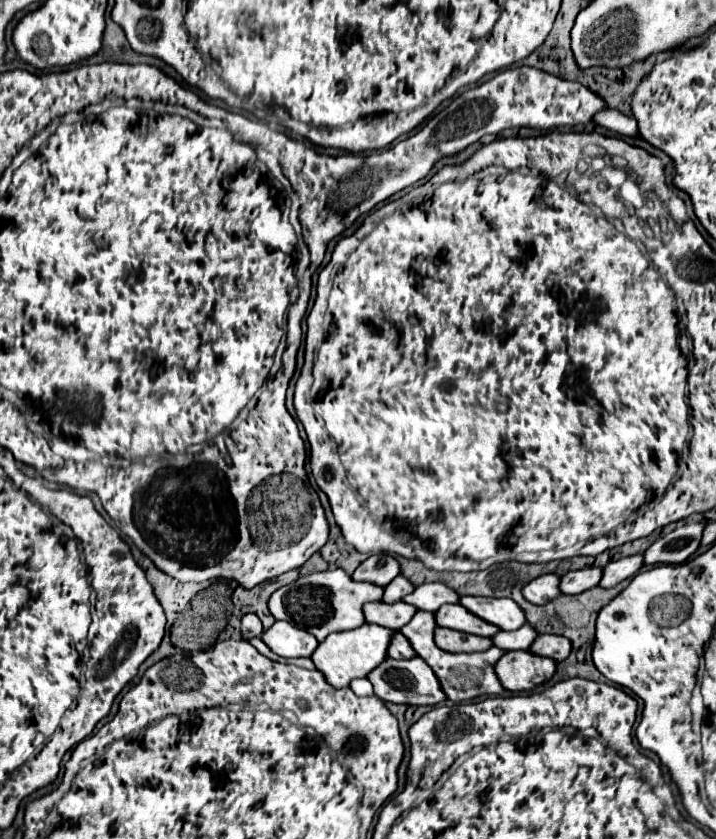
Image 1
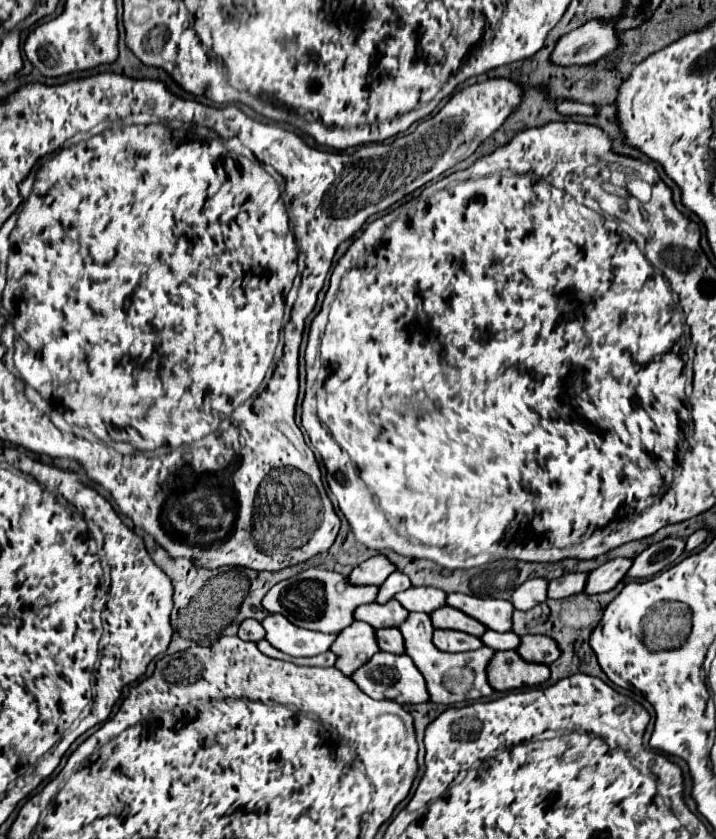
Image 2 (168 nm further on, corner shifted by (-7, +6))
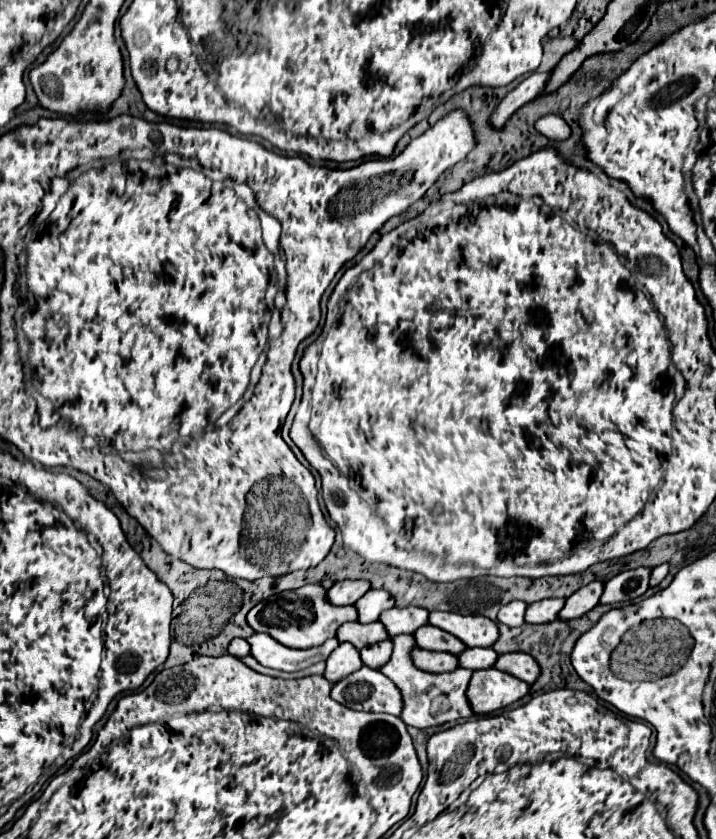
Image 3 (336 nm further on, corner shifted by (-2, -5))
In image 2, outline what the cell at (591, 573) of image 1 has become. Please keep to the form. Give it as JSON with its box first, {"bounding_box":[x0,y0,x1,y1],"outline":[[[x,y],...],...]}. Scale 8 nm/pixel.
{"bounding_box":[548,573,588,599],"outline":[[[570,573],[564,577],[558,577],[556,581],[550,581],[548,585],[548,597],[552,599],[564,599],[570,595],[576,595],[584,591],[588,581],[588,573]]]}

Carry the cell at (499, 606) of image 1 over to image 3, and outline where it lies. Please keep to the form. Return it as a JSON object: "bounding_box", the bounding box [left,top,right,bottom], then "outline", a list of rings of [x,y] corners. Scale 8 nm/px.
{"bounding_box":[429,612,497,648],"outline":[[[431,612],[429,624],[443,628],[445,632],[459,638],[467,648],[489,648],[497,638],[497,626],[483,616],[461,616],[453,612]]]}

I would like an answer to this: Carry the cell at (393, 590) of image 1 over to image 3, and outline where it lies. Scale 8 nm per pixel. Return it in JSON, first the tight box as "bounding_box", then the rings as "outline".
{"bounding_box":[355,590,395,624],"outline":[[[369,590],[367,596],[363,596],[359,604],[355,604],[357,620],[363,624],[375,622],[383,610],[393,608],[393,606],[395,606],[395,600],[385,590]]]}

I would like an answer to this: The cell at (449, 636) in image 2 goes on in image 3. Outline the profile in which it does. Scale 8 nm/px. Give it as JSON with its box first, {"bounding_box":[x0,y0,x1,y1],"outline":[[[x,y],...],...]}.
{"bounding_box":[411,648,457,674],"outline":[[[413,648],[411,660],[419,670],[433,672],[433,674],[451,672],[451,670],[457,668],[457,656],[447,654],[447,652],[427,652],[427,650],[421,650],[421,648]]]}

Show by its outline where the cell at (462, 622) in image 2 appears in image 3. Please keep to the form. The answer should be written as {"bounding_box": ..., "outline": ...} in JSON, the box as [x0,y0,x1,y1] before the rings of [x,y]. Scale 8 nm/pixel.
{"bounding_box":[415,624,465,654],"outline":[[[431,624],[419,628],[415,634],[415,644],[417,648],[423,648],[423,650],[429,650],[429,652],[449,652],[449,654],[461,654],[465,650],[465,646],[451,634],[447,634],[445,630],[441,628],[435,628]]]}

